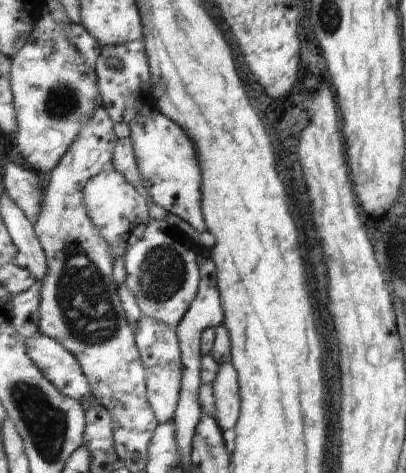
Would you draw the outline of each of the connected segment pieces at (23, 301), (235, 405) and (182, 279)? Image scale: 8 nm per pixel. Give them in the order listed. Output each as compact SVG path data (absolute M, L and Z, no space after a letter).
M36 281L28 290L12 298L12 316L9 324L18 330L22 338L34 338L39 336L39 305L40 305L41 282Z
M232 362L219 366L213 383L214 404L216 404L216 423L224 432L224 443L228 452L234 450L236 422L240 416L240 394L238 394L238 372Z
M150 220L142 238L128 248L124 258L126 286L140 306L143 316L166 322L176 329L189 310L200 286L198 247L185 239L166 220Z

